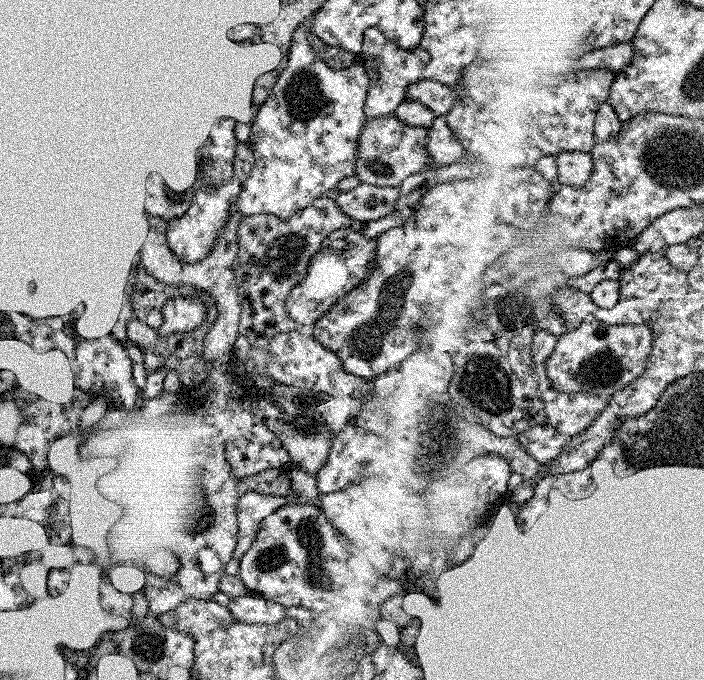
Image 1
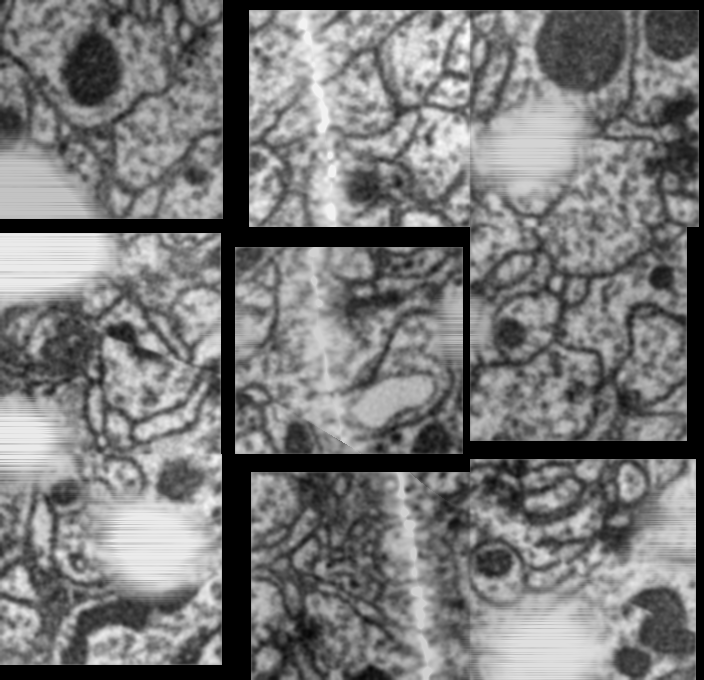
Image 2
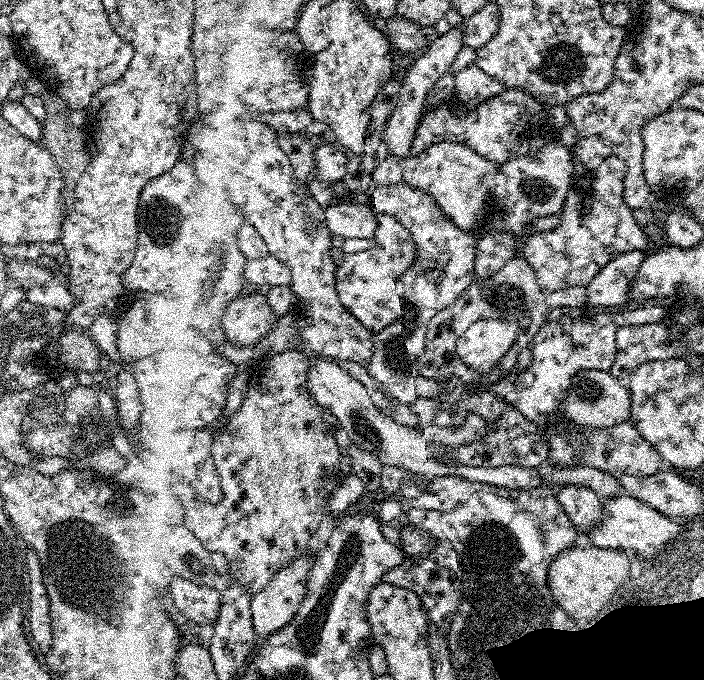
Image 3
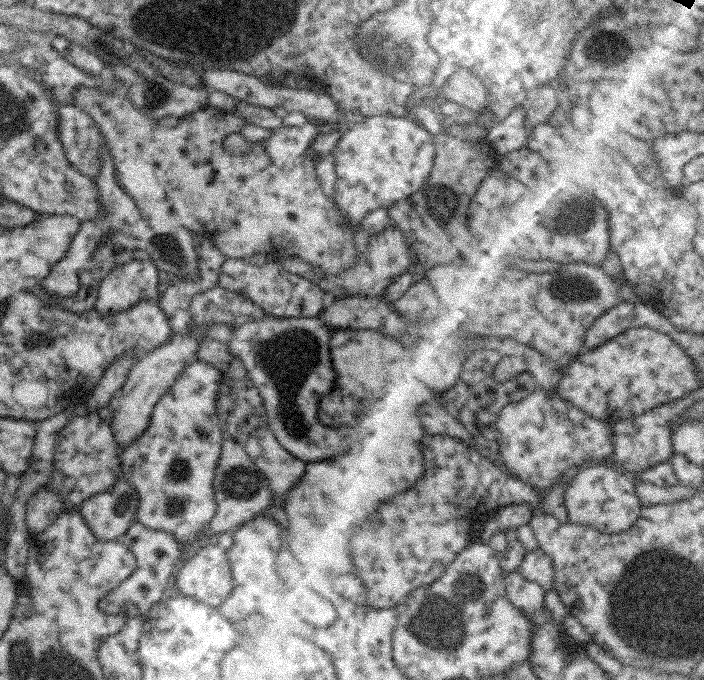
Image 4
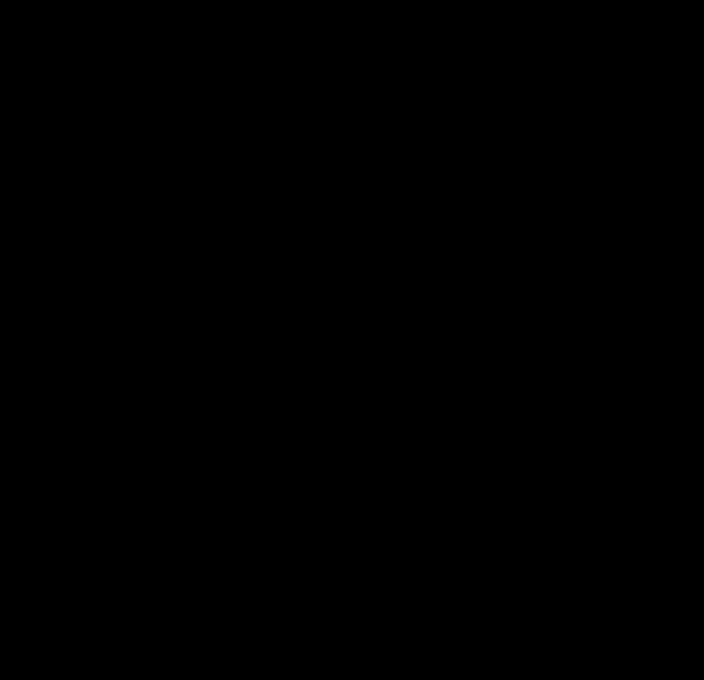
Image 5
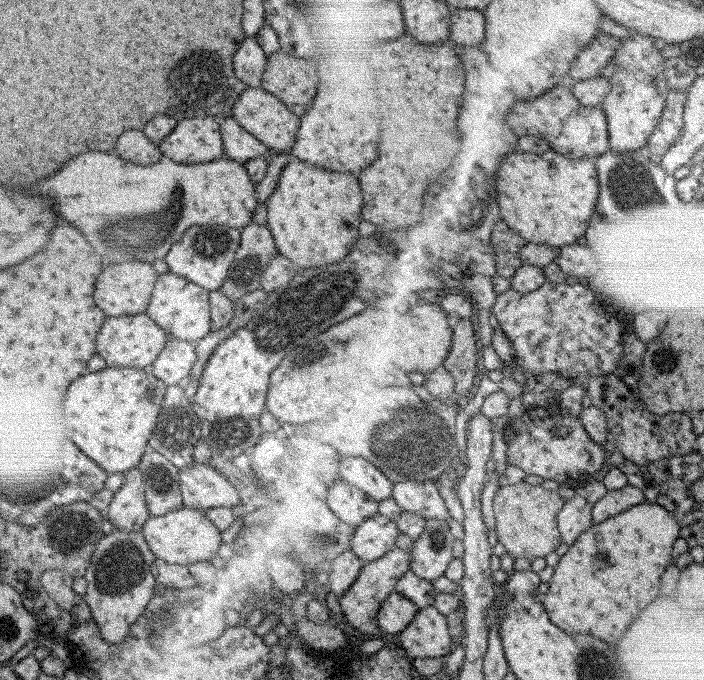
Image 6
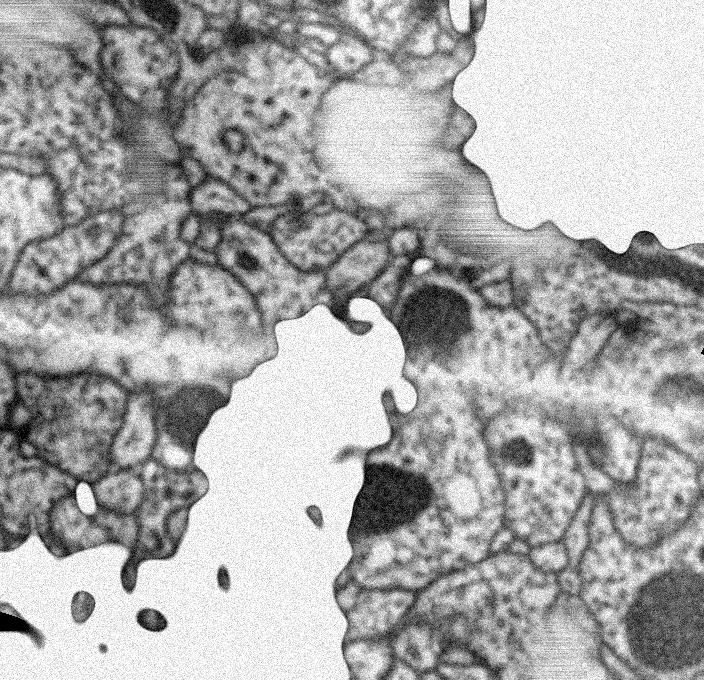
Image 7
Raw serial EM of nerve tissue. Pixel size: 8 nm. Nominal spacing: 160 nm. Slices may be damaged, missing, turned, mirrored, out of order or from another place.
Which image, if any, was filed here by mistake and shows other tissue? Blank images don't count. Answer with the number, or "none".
6

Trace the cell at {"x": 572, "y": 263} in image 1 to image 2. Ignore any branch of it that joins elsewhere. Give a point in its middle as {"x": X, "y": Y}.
{"x": 475, "y": 133}

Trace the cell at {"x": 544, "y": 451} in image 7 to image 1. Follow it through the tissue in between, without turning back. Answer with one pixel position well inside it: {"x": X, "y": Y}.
{"x": 575, "y": 307}

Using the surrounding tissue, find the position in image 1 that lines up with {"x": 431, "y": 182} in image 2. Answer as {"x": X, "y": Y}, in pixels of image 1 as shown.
{"x": 520, "y": 309}

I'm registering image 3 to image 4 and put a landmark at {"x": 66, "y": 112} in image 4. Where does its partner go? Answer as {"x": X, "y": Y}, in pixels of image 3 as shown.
{"x": 264, "y": 648}

